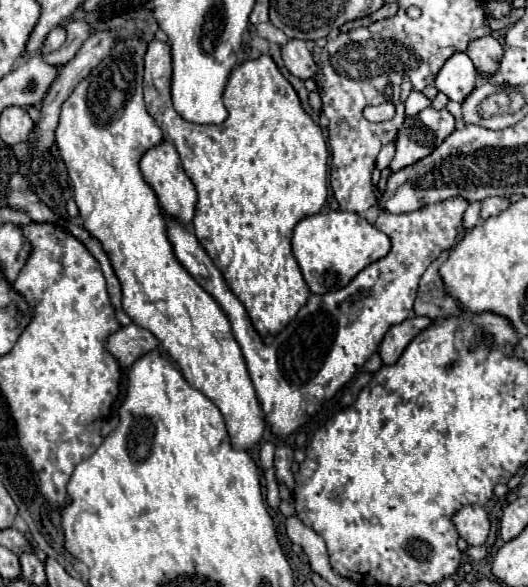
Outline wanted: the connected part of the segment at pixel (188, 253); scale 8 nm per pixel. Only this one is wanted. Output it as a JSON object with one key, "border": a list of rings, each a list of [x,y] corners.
{"border":[[[449,198],[447,202],[435,202],[407,214],[381,212],[375,228],[391,238],[391,252],[361,270],[343,290],[321,296],[311,294],[297,318],[283,332],[279,332],[279,338],[275,336],[271,348],[261,342],[243,304],[231,294],[221,272],[213,266],[211,258],[197,242],[193,230],[169,214],[163,216],[167,238],[177,260],[229,316],[233,336],[243,350],[247,370],[271,434],[285,438],[307,424],[311,414],[315,414],[325,400],[333,398],[351,380],[351,376],[363,368],[369,356],[377,352],[385,332],[393,324],[403,322],[411,314],[421,276],[443,250],[455,244],[467,206],[469,202],[465,198]]]}

